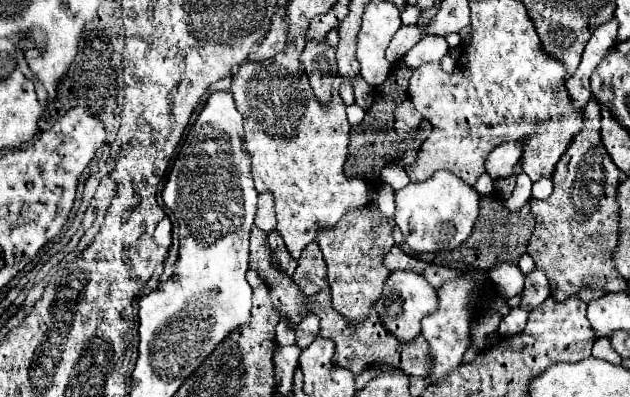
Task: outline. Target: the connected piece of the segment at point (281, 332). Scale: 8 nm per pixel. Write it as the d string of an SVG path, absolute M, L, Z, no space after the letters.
M280 323L280 325L276 325L276 341L280 345L292 345L292 343L296 343L296 335L292 329L286 329L286 325Z

